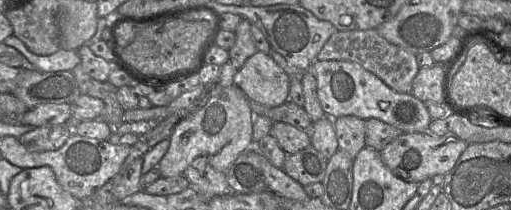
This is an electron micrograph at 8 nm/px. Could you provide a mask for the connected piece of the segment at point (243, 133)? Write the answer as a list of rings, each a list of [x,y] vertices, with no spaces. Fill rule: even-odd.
[[[205,86],[208,88],[206,104],[180,121],[170,136],[170,145],[167,153],[159,162],[161,177],[170,178],[183,175],[197,157],[205,157],[208,163],[217,171],[226,173],[236,159],[248,149],[253,147],[253,111],[245,94],[237,86]]]

